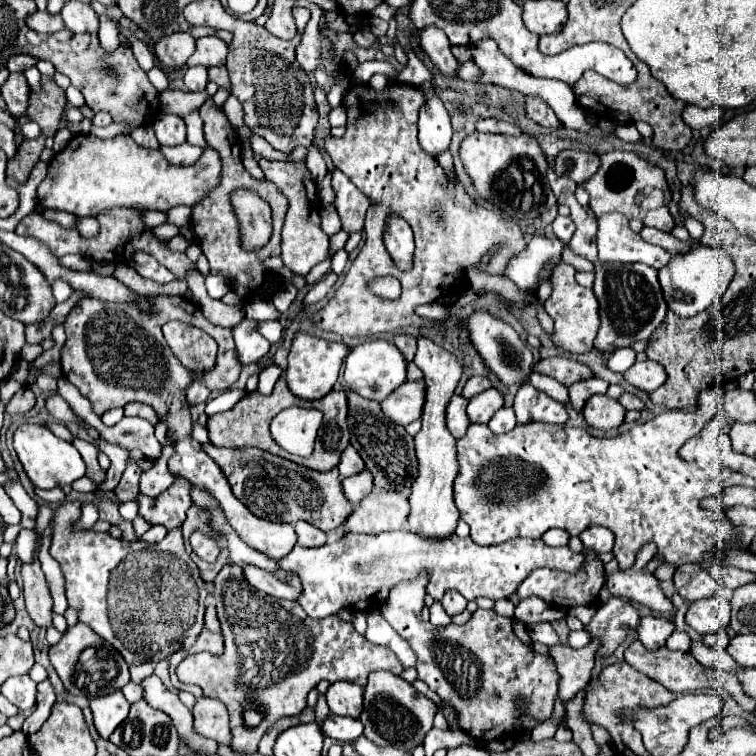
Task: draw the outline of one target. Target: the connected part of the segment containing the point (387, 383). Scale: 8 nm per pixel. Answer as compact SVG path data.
M376 339L376 341L368 341L368 343L354 347L350 355L346 357L344 365L346 365L344 379L348 387L360 393L362 397L368 397L374 401L384 401L398 385L406 381L406 361L402 353L394 347L394 343L386 339Z

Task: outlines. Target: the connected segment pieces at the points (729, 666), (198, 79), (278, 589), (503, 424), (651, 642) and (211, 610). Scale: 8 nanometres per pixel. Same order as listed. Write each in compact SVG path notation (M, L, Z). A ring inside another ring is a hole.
M698 639L698 641L692 643L690 653L692 653L700 663L704 663L706 667L712 667L712 669L736 672L738 667L738 663L730 657L726 650L718 651L718 649L708 649L708 647L702 643L702 639Z
M188 67L186 75L184 75L184 85L188 91L202 91L206 89L208 83L208 69L204 67Z
M242 565L242 573L244 573L246 583L250 583L258 591L264 591L266 595L272 595L278 599L292 599L292 601L300 597L298 589L278 581L274 577L274 573L266 571L266 569L258 569L256 565Z
M502 407L494 413L494 417L490 419L488 427L492 429L492 433L500 435L500 433L508 433L516 427L516 415L514 415L514 409L512 407Z
M642 617L640 621L640 629L638 629L638 639L644 643L646 649L654 651L666 645L666 639L672 635L674 631L674 621L666 619L666 617Z
M206 603L206 615L204 615L204 627L208 631L214 631L218 633L220 631L220 621L216 617L216 607L212 603Z

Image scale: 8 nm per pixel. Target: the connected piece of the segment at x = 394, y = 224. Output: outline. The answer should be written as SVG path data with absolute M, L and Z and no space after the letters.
M398 215L388 221L388 243L394 245L394 263L398 269L406 271L412 267L412 255L414 255L414 237L410 225L400 219Z

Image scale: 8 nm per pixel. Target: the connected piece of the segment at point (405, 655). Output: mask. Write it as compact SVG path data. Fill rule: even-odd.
M368 613L368 629L364 635L370 643L390 647L404 667L416 667L416 653L410 645L388 625L388 621L380 613Z

